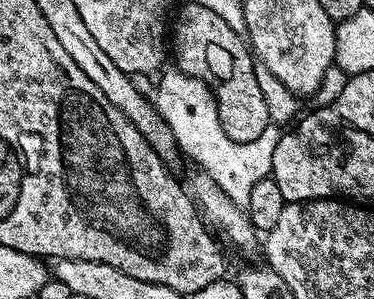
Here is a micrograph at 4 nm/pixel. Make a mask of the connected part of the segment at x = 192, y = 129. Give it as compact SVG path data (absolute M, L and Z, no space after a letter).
M176 69L163 70L163 81L152 92L151 102L159 114L165 118L173 134L173 142L183 154L194 159L200 170L209 175L231 197L236 207L248 208L251 201L251 189L259 181L270 178L275 157L275 145L282 137L280 126L271 125L255 137L255 141L236 143L227 137L219 121L217 105L213 101L213 92L201 79L191 77Z

